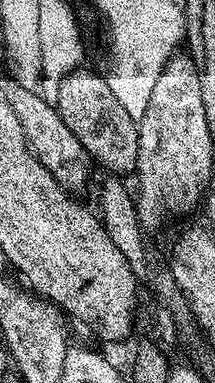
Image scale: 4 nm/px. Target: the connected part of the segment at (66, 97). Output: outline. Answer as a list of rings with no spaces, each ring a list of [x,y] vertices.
[[[86,67],[76,68],[74,71],[68,72],[67,77],[59,85],[59,101],[57,100],[57,108],[61,119],[69,127],[69,131],[73,131],[73,135],[77,135],[79,142],[83,144],[84,149],[92,158],[95,157],[107,169],[115,175],[121,173],[131,173],[135,169],[135,164],[139,161],[139,129],[136,118],[129,115],[129,111],[125,111],[125,107],[121,107],[121,103],[117,103],[117,95],[113,95],[113,91],[109,91],[109,83],[106,76],[101,72],[90,73]]]

